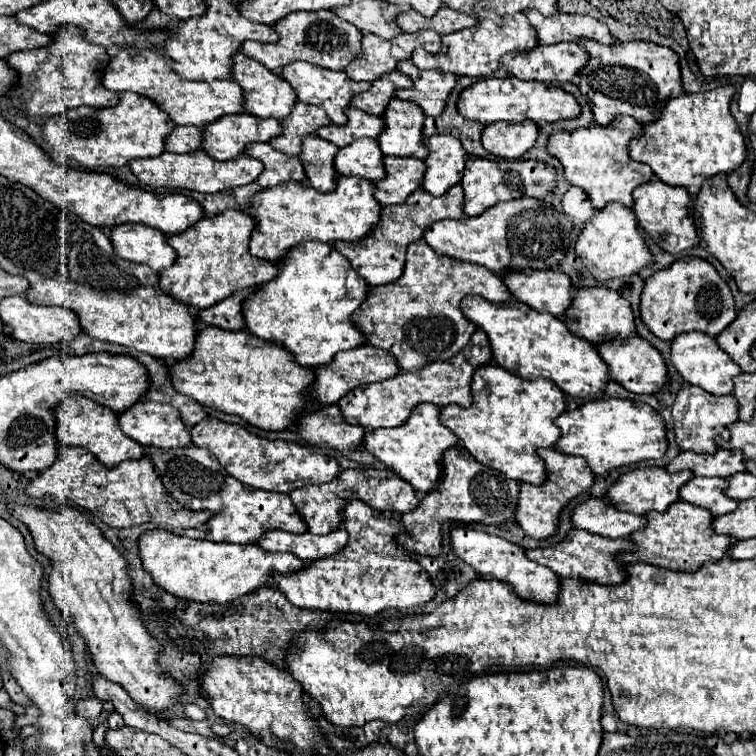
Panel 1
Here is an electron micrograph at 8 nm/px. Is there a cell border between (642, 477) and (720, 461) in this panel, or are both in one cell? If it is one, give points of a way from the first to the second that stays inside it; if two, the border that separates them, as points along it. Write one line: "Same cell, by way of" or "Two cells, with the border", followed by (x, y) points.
Two cells, with the border (664, 467), (664, 469), (671, 474), (674, 474), (675, 472), (680, 472), (681, 470), (690, 470), (694, 474), (694, 477)

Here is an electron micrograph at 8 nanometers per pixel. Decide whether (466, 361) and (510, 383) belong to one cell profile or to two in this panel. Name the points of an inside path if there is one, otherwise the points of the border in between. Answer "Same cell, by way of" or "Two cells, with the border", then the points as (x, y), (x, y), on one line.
Two cells, with the border (440, 409), (449, 404), (458, 404), (468, 408), (472, 404), (470, 385), (475, 368), (483, 364), (494, 363)

